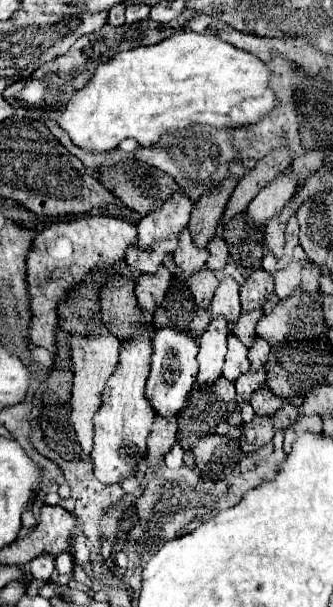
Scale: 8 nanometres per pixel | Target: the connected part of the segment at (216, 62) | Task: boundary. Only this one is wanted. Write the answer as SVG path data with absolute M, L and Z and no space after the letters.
M179 31L157 45L121 51L107 63L101 63L91 81L69 99L57 125L87 153L117 149L127 137L133 137L141 147L153 147L165 133L193 125L211 125L215 129L247 127L271 115L279 105L275 91L269 87L269 77L271 71L255 55L235 49L231 43L213 35Z

